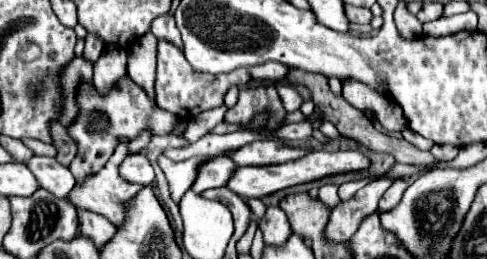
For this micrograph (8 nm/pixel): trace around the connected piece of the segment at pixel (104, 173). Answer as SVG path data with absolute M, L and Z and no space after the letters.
M121 139L121 141L117 143L111 159L107 161L107 165L105 165L95 177L89 177L87 181L83 181L83 185L77 185L77 187L71 191L71 195L69 195L71 203L73 203L77 209L89 209L89 211L93 211L93 213L99 213L99 215L103 215L105 219L109 219L117 229L119 229L119 227L123 225L123 221L125 221L125 213L127 213L127 209L129 209L129 203L131 203L133 197L143 189L143 185L133 185L133 183L127 183L127 181L119 181L117 169L119 169L119 165L121 165L121 161L129 155L127 145L129 145L129 141L127 141L127 139Z

